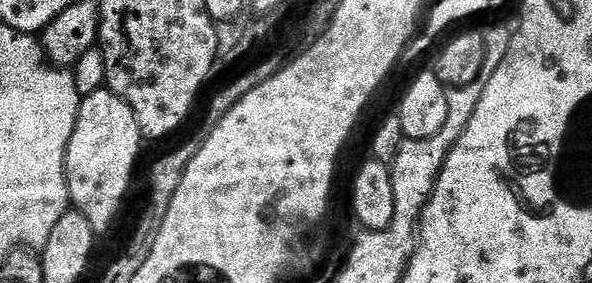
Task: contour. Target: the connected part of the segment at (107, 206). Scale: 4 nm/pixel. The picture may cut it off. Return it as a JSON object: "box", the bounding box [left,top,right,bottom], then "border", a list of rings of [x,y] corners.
{"box":[65,90,143,234],"border":[[[108,90],[93,92],[81,101],[81,109],[71,134],[65,155],[65,177],[72,207],[91,222],[94,233],[101,234],[113,224],[129,183],[133,180],[133,167],[141,152],[143,137],[131,114],[131,106]]]}

